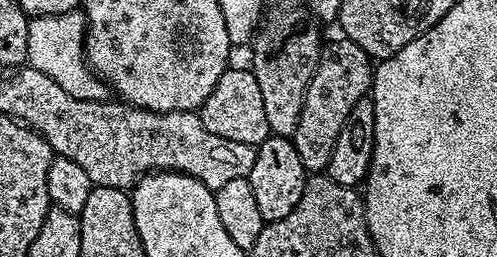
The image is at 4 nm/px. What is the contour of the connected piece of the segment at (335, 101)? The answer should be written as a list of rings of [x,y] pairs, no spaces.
[[[336,37],[324,44],[317,62],[311,85],[307,85],[307,97],[303,97],[303,113],[299,113],[299,125],[291,136],[299,161],[303,161],[306,172],[321,173],[328,168],[335,141],[347,121],[347,113],[370,94],[373,86],[374,60],[355,41]]]

